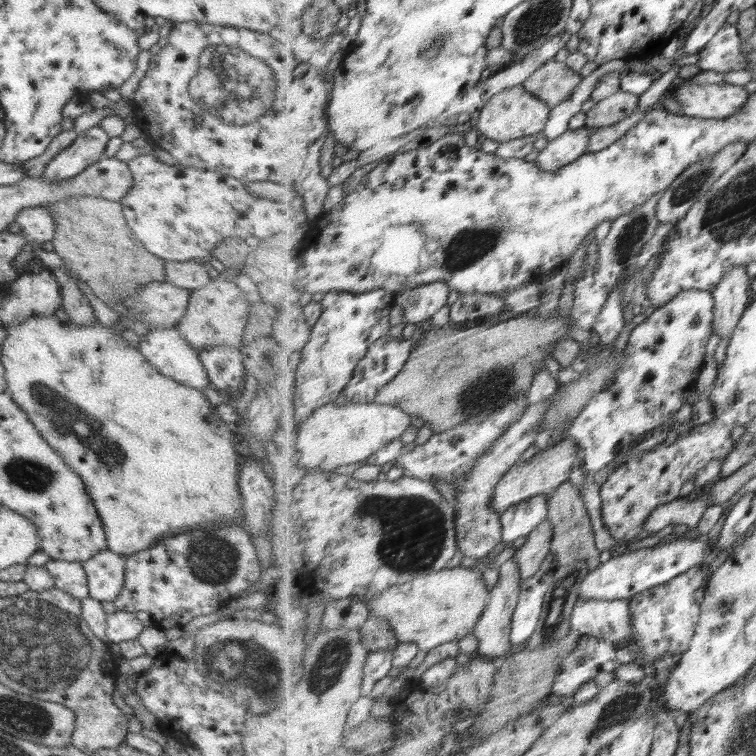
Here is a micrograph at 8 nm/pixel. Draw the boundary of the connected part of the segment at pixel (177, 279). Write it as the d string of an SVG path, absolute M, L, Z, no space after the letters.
M166 261L164 264L165 281L189 291L202 288L211 281L207 270L193 261Z

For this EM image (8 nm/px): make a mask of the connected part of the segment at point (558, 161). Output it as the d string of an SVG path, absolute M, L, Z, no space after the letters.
M585 127L570 130L562 138L549 141L536 160L538 166L547 171L557 171L571 162L576 162L589 152L592 136L592 131Z

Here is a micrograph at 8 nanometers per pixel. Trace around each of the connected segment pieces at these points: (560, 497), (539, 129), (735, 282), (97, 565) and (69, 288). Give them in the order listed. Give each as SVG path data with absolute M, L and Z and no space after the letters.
M566 480L562 486L554 491L549 498L551 513L548 521L554 528L554 541L552 550L555 552L561 566L571 565L576 561L588 560L592 556L600 556L601 551L596 548L596 534L594 524L588 514L580 490L574 486L572 480Z
M525 85L507 88L492 97L492 100L482 109L478 129L484 137L498 140L501 144L512 142L516 138L528 138L544 135L551 121L551 106L539 95L526 90Z
M736 265L713 290L716 302L714 330L721 335L721 339L726 340L734 335L742 317L747 313L753 279L746 272L746 266Z
M106 548L81 565L87 574L89 598L98 602L114 602L125 579L125 557Z
M62 267L51 271L59 282L61 306L69 316L69 321L77 325L99 324L88 298L80 291L77 282L67 273L68 270Z

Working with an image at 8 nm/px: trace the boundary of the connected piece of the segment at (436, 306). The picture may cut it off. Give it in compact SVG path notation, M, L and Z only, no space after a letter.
M439 281L402 291L395 298L394 305L404 310L406 323L427 325L432 316L448 304L450 294L450 285Z

